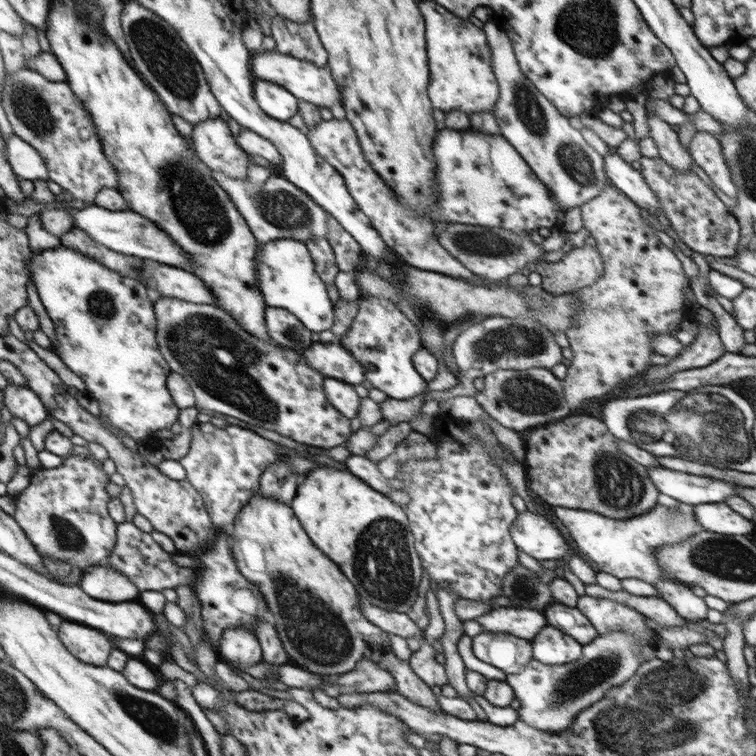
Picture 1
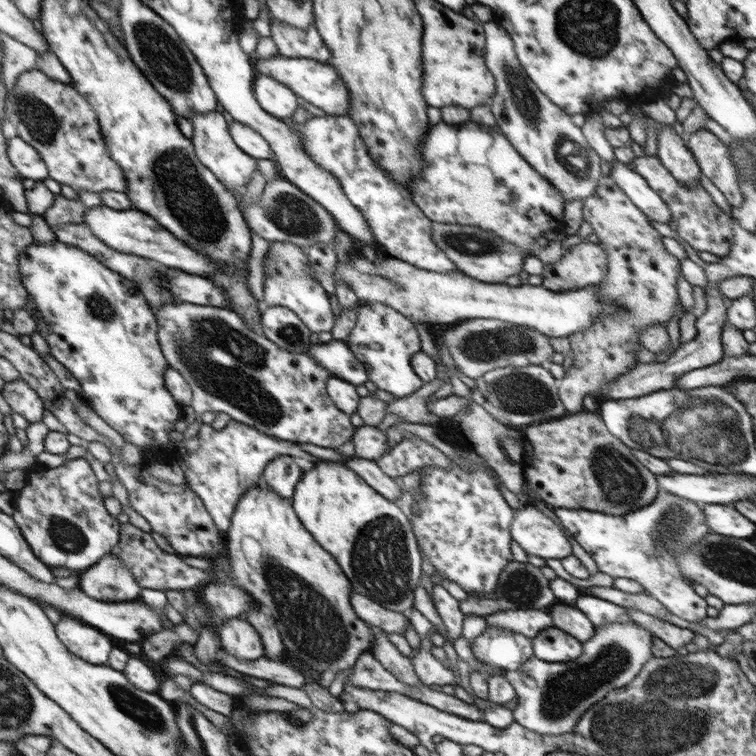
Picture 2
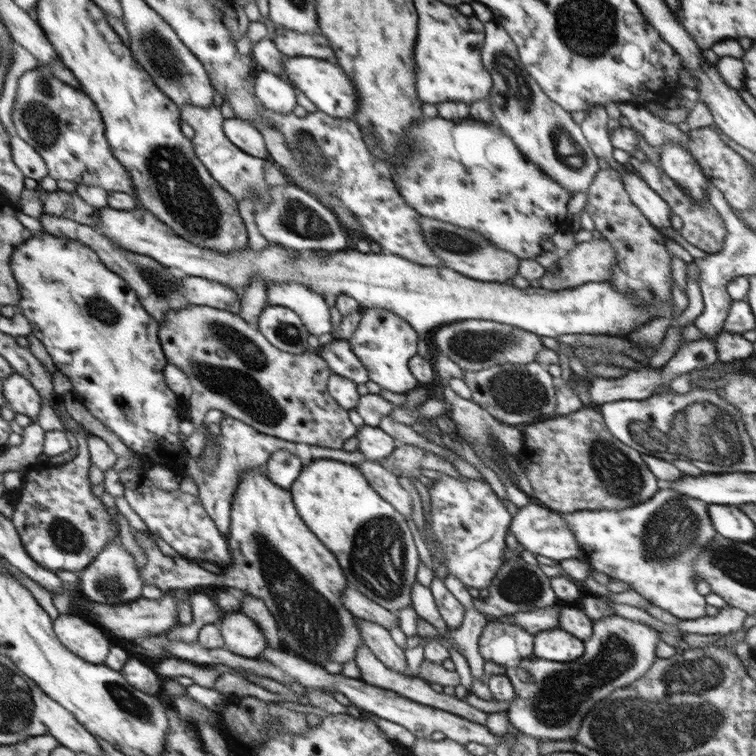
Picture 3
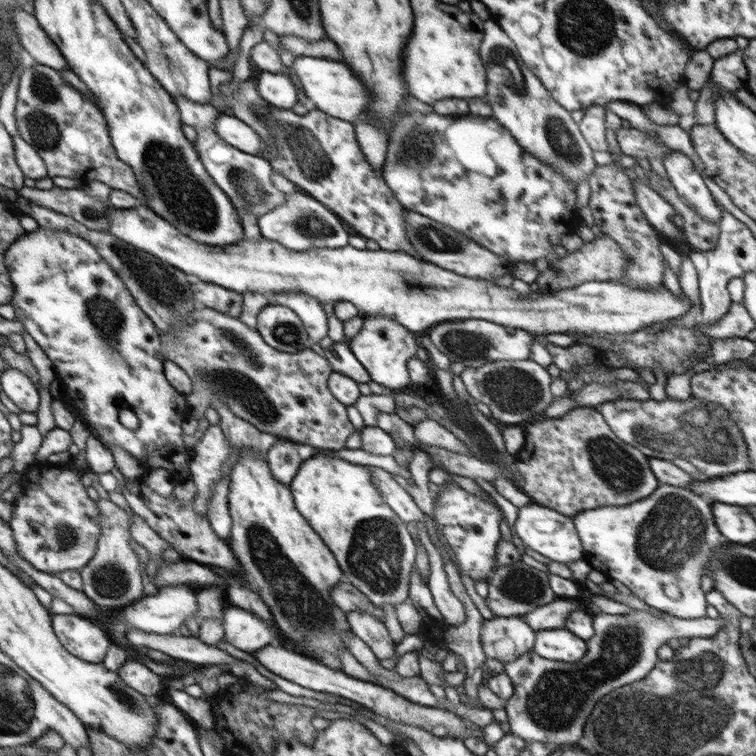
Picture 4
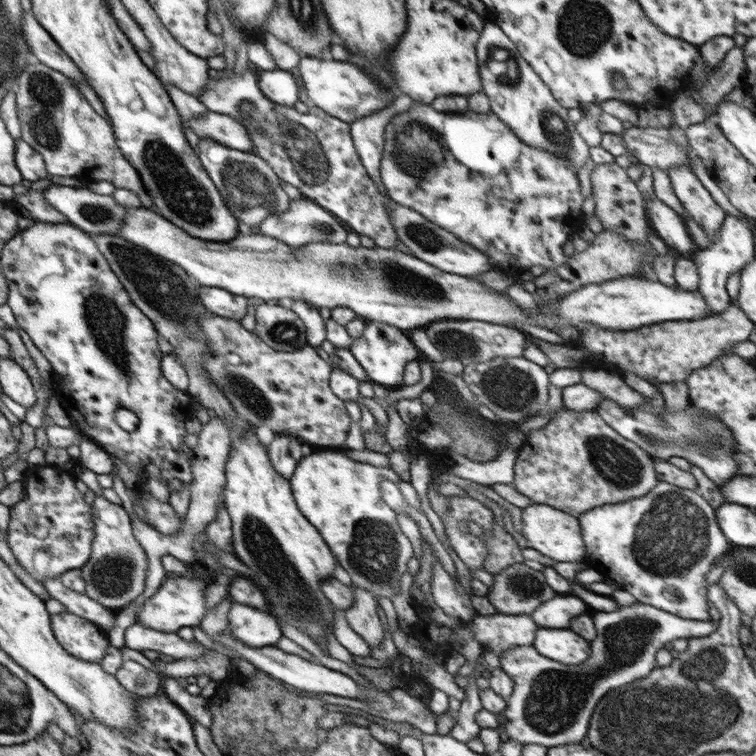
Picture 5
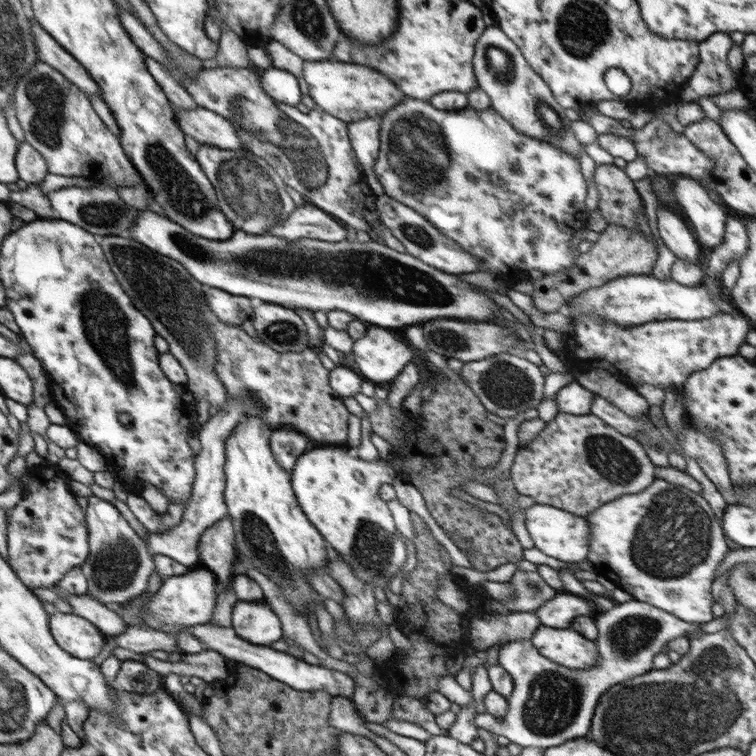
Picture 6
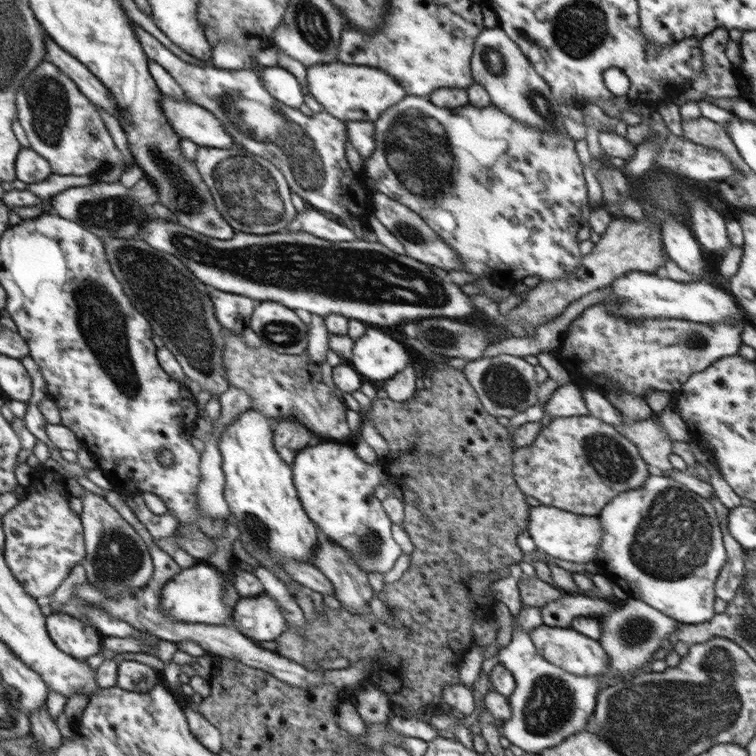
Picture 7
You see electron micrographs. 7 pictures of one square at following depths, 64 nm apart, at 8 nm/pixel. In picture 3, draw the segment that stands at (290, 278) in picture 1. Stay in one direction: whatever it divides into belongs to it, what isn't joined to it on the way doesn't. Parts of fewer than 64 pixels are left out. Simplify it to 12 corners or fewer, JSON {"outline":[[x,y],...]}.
{"outline":[[272,284],[269,305],[293,310],[314,336],[331,332],[326,299],[302,284]]}

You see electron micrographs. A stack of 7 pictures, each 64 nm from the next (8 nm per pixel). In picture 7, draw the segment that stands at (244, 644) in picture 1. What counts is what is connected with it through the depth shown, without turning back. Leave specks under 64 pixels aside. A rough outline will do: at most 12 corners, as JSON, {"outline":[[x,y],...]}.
{"outline":[[241,597],[231,625],[254,642],[277,640],[287,623],[275,599]]}

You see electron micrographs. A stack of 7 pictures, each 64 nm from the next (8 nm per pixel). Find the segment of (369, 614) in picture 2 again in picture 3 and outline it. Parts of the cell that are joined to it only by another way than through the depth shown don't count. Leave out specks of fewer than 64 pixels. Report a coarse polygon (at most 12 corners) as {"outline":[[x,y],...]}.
{"outline":[[350,585],[341,596],[358,619],[390,631],[398,616],[376,604]]}

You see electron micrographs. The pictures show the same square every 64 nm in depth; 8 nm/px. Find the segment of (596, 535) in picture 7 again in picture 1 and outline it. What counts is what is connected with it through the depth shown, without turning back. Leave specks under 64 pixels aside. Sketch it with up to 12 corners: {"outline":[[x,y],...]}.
{"outline":[[531,507],[509,529],[514,545],[540,560],[562,560],[569,546]]}

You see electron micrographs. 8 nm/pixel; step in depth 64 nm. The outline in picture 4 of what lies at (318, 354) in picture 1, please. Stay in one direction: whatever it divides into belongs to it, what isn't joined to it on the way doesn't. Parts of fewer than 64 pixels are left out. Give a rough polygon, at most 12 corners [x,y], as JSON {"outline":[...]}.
{"outline":[[348,342],[324,349],[333,372],[359,384],[369,372],[354,356]]}

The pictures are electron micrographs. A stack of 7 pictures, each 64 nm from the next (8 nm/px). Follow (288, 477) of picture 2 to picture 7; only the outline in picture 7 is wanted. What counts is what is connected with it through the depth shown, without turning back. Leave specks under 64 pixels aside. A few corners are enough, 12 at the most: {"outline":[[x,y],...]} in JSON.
{"outline":[[293,418],[280,419],[273,445],[292,466],[306,446],[322,440]]}

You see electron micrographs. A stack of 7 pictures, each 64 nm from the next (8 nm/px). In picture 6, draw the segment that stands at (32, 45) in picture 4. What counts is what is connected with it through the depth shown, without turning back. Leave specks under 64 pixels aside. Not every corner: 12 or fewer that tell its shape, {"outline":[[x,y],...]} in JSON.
{"outline":[[37,23],[39,57],[86,94],[101,90],[82,64]]}

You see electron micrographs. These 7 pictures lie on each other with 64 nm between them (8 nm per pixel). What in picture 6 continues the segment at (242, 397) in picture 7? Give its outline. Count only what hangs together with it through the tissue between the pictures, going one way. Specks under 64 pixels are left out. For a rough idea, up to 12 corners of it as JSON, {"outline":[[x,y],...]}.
{"outline":[[231,394],[197,434],[182,521],[146,534],[149,554],[200,565],[201,534],[228,515],[225,442],[243,417]]}

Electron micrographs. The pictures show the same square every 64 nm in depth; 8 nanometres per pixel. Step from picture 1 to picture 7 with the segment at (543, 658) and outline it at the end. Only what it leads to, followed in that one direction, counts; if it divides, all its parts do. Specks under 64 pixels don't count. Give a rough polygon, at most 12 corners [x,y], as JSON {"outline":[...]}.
{"outline":[[542,624],[529,637],[548,662],[576,676],[609,666],[599,640]]}

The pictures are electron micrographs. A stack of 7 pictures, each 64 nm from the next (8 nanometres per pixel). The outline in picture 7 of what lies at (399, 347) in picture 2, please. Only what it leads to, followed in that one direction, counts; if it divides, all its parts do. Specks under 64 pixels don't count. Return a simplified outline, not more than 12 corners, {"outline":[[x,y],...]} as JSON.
{"outline":[[368,327],[349,363],[370,380],[409,364],[406,344]]}

